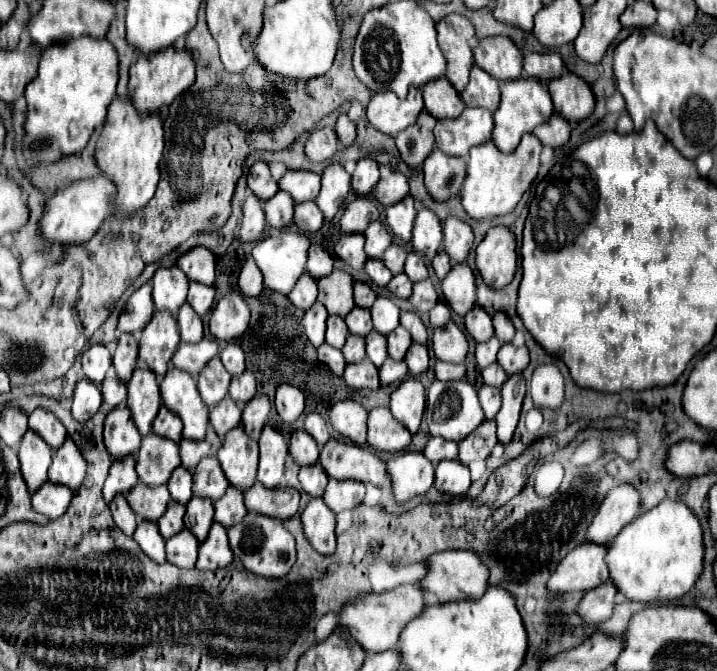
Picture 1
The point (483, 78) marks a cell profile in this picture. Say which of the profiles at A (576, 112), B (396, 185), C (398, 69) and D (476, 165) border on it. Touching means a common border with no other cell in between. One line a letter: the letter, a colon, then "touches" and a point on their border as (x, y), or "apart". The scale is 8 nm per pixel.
A: apart
B: apart
C: apart
D: apart

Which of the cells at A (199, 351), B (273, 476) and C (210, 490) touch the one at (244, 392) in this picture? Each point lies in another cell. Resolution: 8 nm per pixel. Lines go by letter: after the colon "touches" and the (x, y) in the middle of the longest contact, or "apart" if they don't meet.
A: apart
B: apart
C: apart

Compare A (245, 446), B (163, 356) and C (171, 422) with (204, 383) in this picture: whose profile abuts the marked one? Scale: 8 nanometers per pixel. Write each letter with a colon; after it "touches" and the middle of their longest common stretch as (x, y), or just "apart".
A: apart
B: apart
C: apart

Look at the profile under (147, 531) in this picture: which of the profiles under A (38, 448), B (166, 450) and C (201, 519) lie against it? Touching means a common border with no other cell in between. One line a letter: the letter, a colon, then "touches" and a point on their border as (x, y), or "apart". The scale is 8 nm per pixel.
A: apart
B: apart
C: apart

